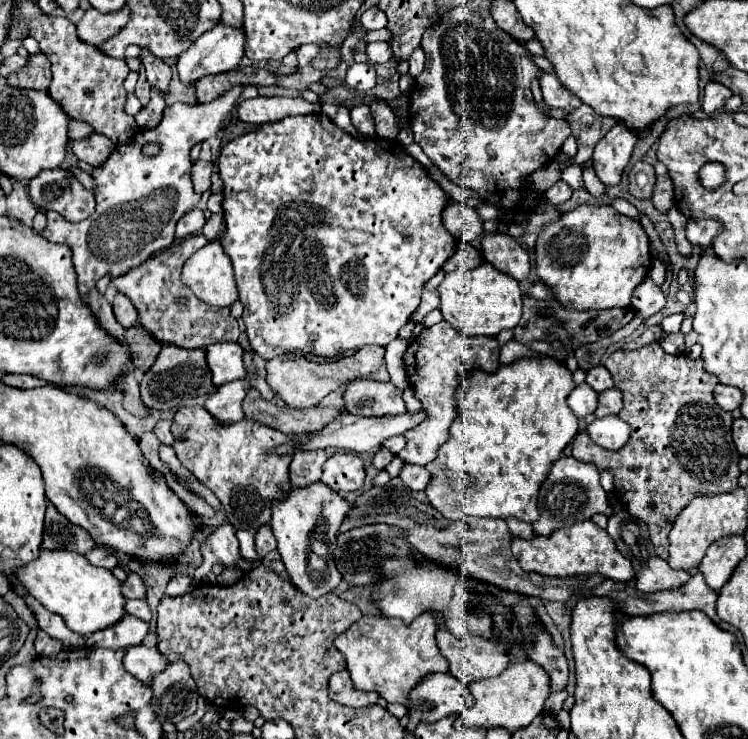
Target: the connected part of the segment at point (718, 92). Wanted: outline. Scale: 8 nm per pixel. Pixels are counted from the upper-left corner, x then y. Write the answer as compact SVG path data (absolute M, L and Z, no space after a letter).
M708 81L704 87L704 97L702 97L702 111L704 113L714 113L724 107L724 103L730 99L732 91L726 85L720 85L716 81Z

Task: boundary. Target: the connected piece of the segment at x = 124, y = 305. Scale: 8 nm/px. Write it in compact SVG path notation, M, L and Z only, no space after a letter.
M118 293L118 295L116 295L116 299L114 299L112 307L114 307L114 315L116 315L118 323L120 323L124 329L132 327L132 325L138 321L136 307L134 307L134 305L132 305L132 301L128 301L128 297L124 297L122 293Z

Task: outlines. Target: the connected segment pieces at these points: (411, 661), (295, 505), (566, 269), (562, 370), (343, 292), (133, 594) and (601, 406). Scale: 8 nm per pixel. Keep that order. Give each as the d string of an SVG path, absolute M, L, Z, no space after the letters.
M422 613L416 617L410 625L404 625L400 619L376 615L376 617L362 617L360 621L352 623L344 633L340 633L334 639L336 649L346 657L346 667L350 671L352 683L360 691L376 691L380 697L384 697L388 703L402 703L408 705L408 691L428 673L442 673L448 671L448 661L440 655L438 645L436 645L436 631L438 623L434 613Z
M322 481L312 483L304 489L290 489L282 499L276 501L272 509L272 533L278 541L278 551L286 565L286 571L292 583L308 593L310 597L320 597L328 591L334 591L342 581L334 565L334 547L338 529L350 511L350 503L346 503L334 489L324 485Z
M578 205L542 227L536 241L536 273L554 289L554 297L578 311L630 307L632 293L650 271L652 251L642 225L614 213L610 205Z
M538 355L538 357L520 357L516 359L514 363L510 365L500 365L496 369L496 373L484 373L482 369L474 369L466 375L460 377L460 389L456 389L456 409L458 409L458 419L452 423L450 427L450 439L438 449L438 457L434 461L430 461L426 465L426 469L432 473L430 481L428 481L428 487L426 487L426 495L428 495L428 501L432 503L434 509L438 509L446 519L450 521L460 521L464 517L518 517L522 521L536 521L538 519L538 509L536 509L536 499L538 499L538 489L540 489L540 483L546 479L548 471L550 471L550 465L554 461L560 459L560 453L562 449L574 439L574 435L578 433L578 419L576 415L568 409L568 395L572 393L572 389L576 387L576 383L572 381L572 373L566 369L566 365L554 357L548 357L548 355Z
M322 113L314 115L296 115L286 117L276 123L266 123L260 129L246 133L242 137L226 143L218 155L220 179L224 181L224 221L226 231L220 239L224 251L230 255L234 265L234 275L238 283L240 301L244 305L244 323L250 347L264 359L272 359L276 355L306 355L314 353L320 357L336 357L346 351L356 351L362 345L382 345L386 347L392 339L398 337L398 331L410 321L412 313L420 305L422 287L428 279L432 279L438 269L444 265L448 257L454 255L458 239L446 231L442 225L442 211L446 209L450 197L448 193L428 175L428 171L410 157L404 147L396 141L386 141L382 137L362 139L344 133L336 123L332 123Z
M128 573L126 581L122 583L122 595L126 599L142 599L144 597L144 583L142 583L140 575Z
M608 389L608 391L602 391L598 395L598 409L596 409L596 417L606 417L606 415L618 415L620 409L622 409L624 401L622 401L622 393L618 389Z

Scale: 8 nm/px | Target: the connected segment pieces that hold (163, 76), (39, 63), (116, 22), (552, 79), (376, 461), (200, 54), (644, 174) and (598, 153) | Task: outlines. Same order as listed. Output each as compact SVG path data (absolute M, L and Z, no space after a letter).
M142 49L140 61L142 61L144 69L146 69L146 79L148 79L148 83L154 85L154 87L158 87L158 89L162 89L162 93L166 93L166 91L168 91L168 81L172 79L170 67L168 67L164 61L160 61L158 57L152 57L152 55L148 53L148 49Z
M44 53L30 55L28 63L8 75L8 85L22 89L40 89L46 91L50 87L50 61Z
M90 7L82 21L76 23L76 31L78 31L78 37L94 47L100 47L104 45L104 41L108 41L108 37L114 37L118 35L126 23L130 19L130 9L124 7L122 11L116 11L116 13L100 13L98 9Z
M544 73L540 85L542 85L544 101L550 107L558 107L558 109L564 109L564 111L574 111L582 105L582 101L578 97L572 97L572 93L568 93L568 89L560 87L560 81L556 81L556 75Z
M382 447L380 451L376 451L376 455L374 455L374 459L372 459L372 465L374 465L376 469L384 469L384 467L392 461L392 457L394 457L394 455L392 455L388 449Z
M220 21L212 29L208 29L204 35L200 35L192 43L192 47L178 57L180 81L186 83L186 85L194 85L204 75L224 73L224 71L236 69L244 55L246 55L246 33L244 33L244 27L228 27L228 25L224 25Z
M638 161L630 173L628 173L628 179L630 179L630 193L638 199L652 199L652 193L654 193L654 185L656 185L656 175L654 175L654 167L646 161Z
M618 123L594 147L594 171L604 185L616 185L620 181L620 175L630 161L636 141L638 135L632 133L626 125Z

